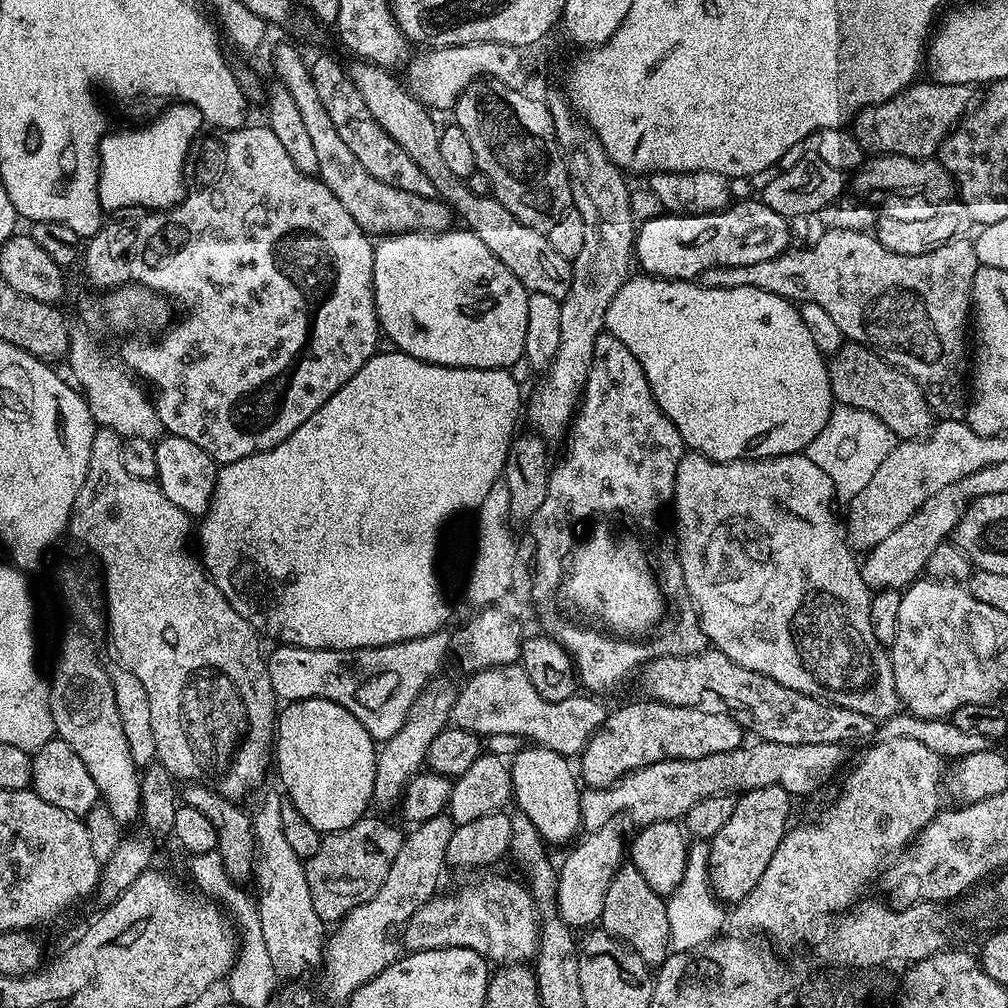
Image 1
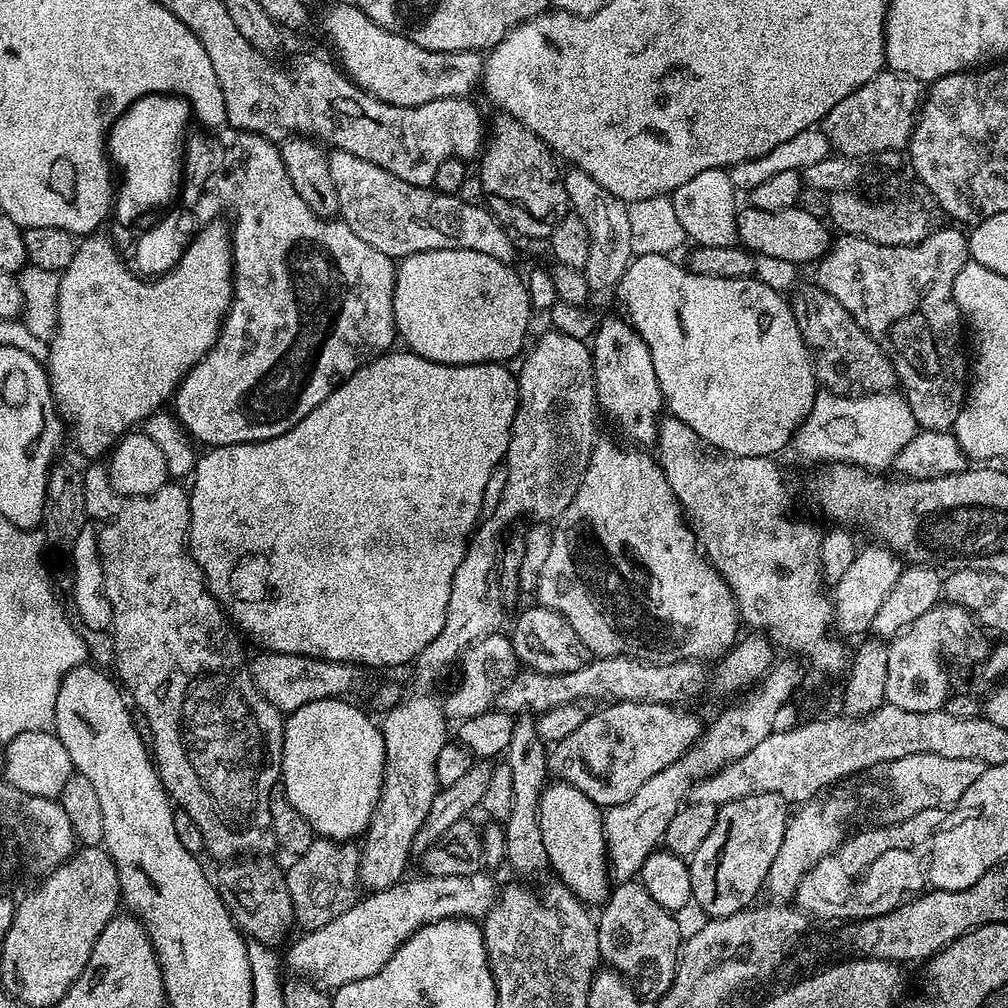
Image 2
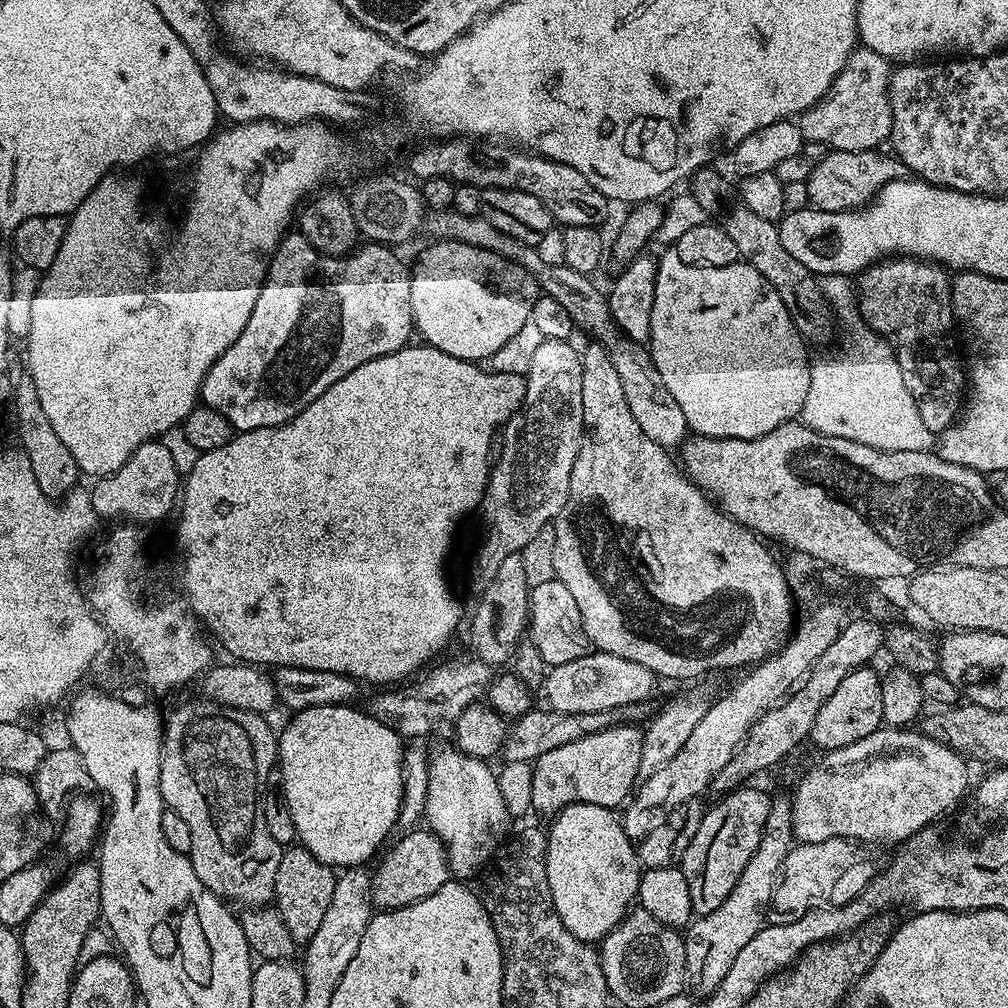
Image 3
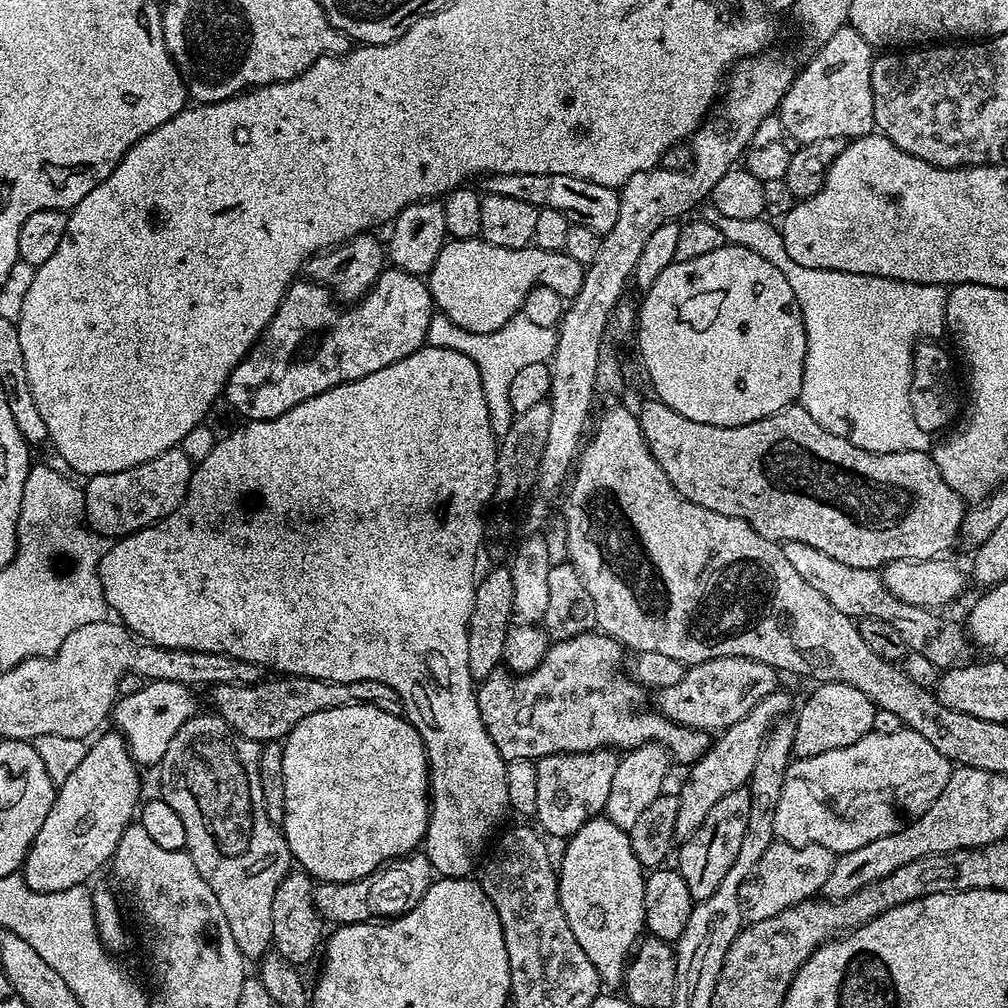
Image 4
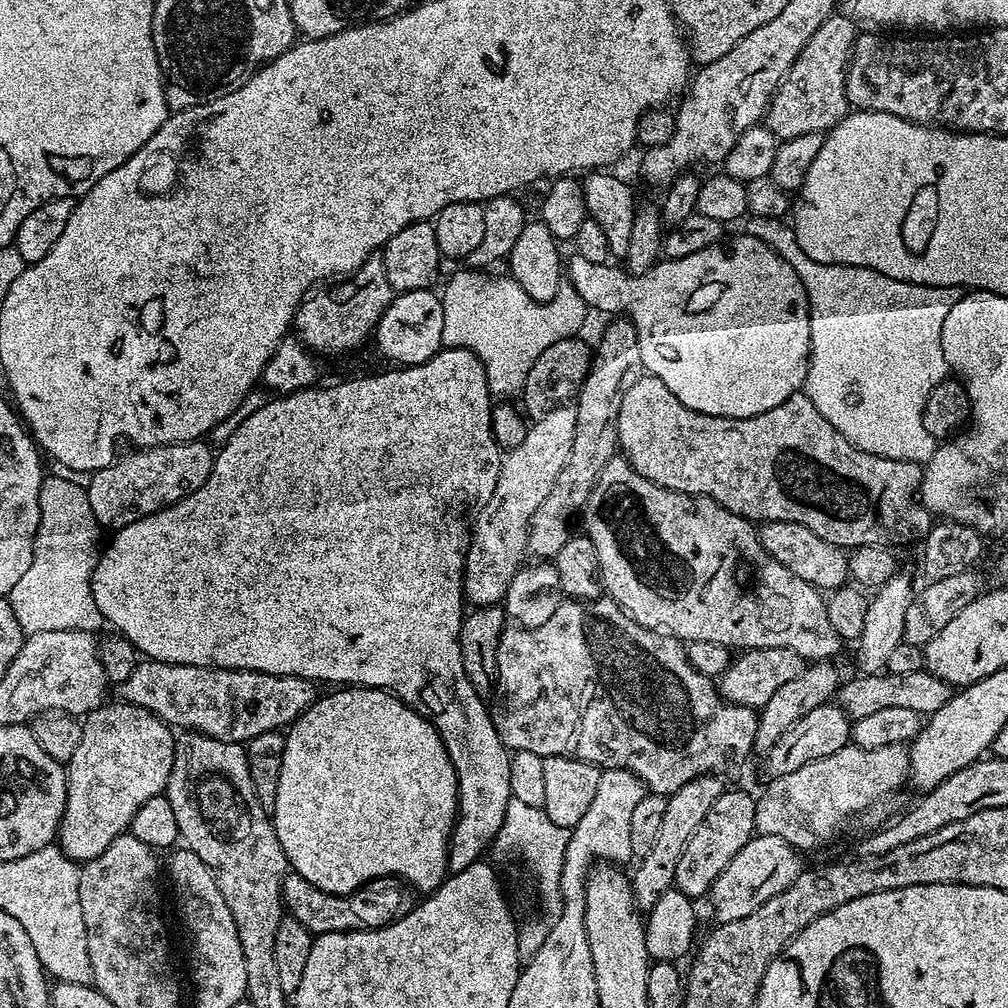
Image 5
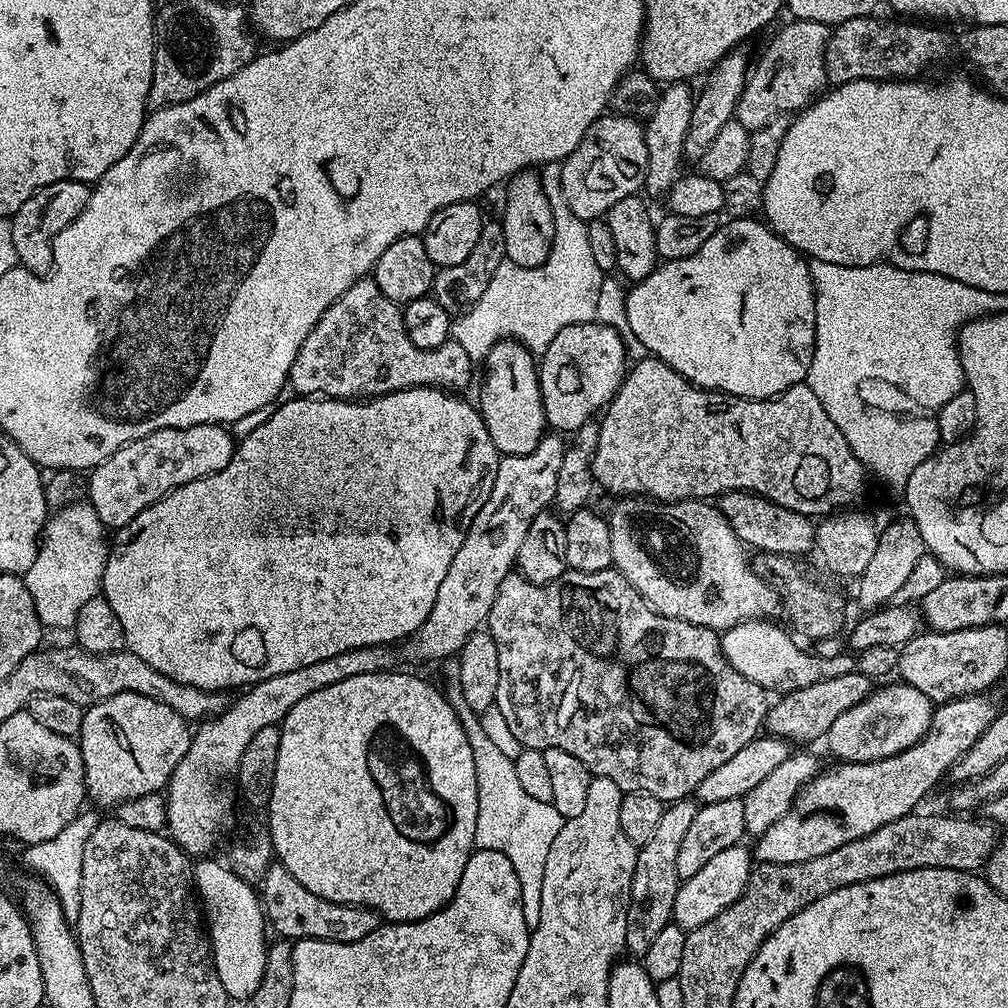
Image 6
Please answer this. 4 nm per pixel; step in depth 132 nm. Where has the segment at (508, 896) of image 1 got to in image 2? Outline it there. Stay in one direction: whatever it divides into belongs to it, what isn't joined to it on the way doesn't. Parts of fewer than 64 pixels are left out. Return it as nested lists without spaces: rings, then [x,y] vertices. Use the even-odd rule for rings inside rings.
[[[481,870],[469,876],[429,876],[421,875],[421,880],[411,880],[405,878],[399,884],[382,888],[368,894],[368,897],[357,899],[355,904],[351,904],[338,918],[326,922],[326,926],[305,931],[304,936],[300,936],[296,941],[293,939],[287,945],[288,960],[286,956],[286,968],[293,977],[303,978],[309,982],[315,982],[325,990],[335,990],[349,984],[358,982],[362,978],[370,978],[370,974],[378,974],[386,962],[424,924],[433,924],[439,920],[451,920],[453,918],[483,918],[488,915],[496,903],[498,895],[498,884],[495,884]]]

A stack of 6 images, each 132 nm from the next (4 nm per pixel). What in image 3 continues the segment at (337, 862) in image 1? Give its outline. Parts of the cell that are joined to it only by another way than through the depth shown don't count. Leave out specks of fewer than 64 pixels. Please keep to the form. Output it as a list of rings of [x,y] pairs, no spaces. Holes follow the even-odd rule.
[[[304,847],[284,848],[282,862],[278,862],[278,874],[274,874],[274,907],[282,914],[282,922],[286,922],[286,930],[290,930],[290,938],[294,938],[297,945],[307,945],[308,940],[318,934],[318,926],[326,915],[326,906],[330,906],[330,898],[334,898],[336,877],[331,864],[314,858],[314,854]]]

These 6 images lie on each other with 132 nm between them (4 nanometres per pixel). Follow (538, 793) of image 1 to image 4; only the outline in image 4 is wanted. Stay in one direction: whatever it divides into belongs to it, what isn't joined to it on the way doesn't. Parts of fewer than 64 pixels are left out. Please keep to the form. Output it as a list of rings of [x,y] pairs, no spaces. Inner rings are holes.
[[[607,818],[588,820],[586,826],[567,837],[564,857],[558,862],[560,905],[578,946],[594,962],[601,985],[623,985],[628,961],[645,931],[645,875],[646,870],[634,858],[627,831]]]

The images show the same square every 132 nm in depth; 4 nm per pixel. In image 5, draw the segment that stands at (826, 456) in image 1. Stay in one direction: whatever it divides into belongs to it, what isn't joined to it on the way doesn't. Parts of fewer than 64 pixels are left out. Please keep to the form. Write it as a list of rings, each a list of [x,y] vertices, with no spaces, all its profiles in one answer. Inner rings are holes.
[[[805,252],[798,254],[794,274],[798,274],[802,286],[808,291],[812,339],[803,395],[808,396],[810,402],[818,406],[818,414],[822,414],[846,442],[858,446],[858,450],[915,464],[926,462],[938,444],[926,430],[922,414],[934,386],[945,383],[950,376],[942,354],[942,322],[946,322],[950,306],[960,299],[961,289],[911,284],[898,278],[886,278],[886,274],[878,274],[869,268],[814,262],[814,258]]]

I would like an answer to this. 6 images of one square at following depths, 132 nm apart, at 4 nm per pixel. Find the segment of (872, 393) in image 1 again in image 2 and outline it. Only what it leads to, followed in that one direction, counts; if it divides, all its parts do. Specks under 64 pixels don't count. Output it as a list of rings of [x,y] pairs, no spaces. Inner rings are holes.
[[[809,286],[804,293],[795,291],[790,303],[804,345],[812,358],[816,379],[827,391],[836,392],[839,396],[855,396],[886,392],[897,387],[896,367],[880,349],[878,342],[874,342],[874,338],[870,338],[858,322],[854,322],[850,310],[846,310],[838,298],[830,298],[830,294],[822,289]]]

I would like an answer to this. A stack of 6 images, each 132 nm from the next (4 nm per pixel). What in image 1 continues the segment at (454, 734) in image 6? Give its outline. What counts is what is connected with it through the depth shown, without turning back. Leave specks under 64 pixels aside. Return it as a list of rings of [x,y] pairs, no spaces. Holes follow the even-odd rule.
[[[322,698],[293,700],[285,703],[279,709],[274,733],[274,768],[280,771],[280,780],[284,783],[285,790],[288,791],[287,799],[298,810],[298,814],[302,814],[302,818],[306,818],[306,822],[310,822],[310,826],[314,826],[314,830],[318,830],[321,834],[346,830],[350,826],[354,826],[354,822],[358,822],[369,811],[368,804],[373,803],[372,791],[374,790],[377,751],[377,741],[373,740],[372,735],[366,730],[366,726],[362,726],[362,722],[358,722],[358,718],[354,718],[354,714],[350,714],[350,710],[338,706],[338,702],[330,702]]]

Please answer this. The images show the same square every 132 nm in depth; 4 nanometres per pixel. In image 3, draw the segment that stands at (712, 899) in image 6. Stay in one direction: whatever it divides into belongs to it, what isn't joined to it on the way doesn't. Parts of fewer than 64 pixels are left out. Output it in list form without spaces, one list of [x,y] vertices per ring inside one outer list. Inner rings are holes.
[[[830,838],[826,842],[810,842],[809,844],[797,843],[789,851],[784,867],[780,871],[772,901],[766,909],[767,919],[773,924],[798,922],[798,918],[802,918],[802,914],[806,914],[811,908],[824,906],[829,902],[849,904],[876,877],[878,865],[872,857],[872,852],[873,849],[863,843],[842,838]]]

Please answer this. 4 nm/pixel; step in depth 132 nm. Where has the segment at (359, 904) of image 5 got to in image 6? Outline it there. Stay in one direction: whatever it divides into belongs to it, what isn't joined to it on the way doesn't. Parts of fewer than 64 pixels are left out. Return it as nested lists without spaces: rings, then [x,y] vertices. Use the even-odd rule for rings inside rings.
[[[273,862],[266,870],[264,877],[258,881],[260,905],[264,908],[264,919],[276,931],[277,937],[285,940],[325,940],[326,942],[358,942],[358,938],[366,938],[375,928],[380,927],[380,913],[370,908],[354,904],[339,904],[326,898],[318,898],[318,894],[310,894],[290,870],[279,862]]]

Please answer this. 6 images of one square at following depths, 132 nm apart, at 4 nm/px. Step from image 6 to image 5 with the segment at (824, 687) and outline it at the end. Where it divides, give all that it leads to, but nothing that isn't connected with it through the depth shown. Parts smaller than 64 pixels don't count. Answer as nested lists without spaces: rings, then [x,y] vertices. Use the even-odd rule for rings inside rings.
[[[924,668],[914,670],[914,674],[887,674],[861,675],[856,674],[853,680],[846,679],[839,685],[834,695],[835,703],[853,721],[867,718],[878,710],[887,710],[889,706],[905,710],[914,710],[921,714],[931,714],[942,710],[946,702],[950,702],[954,688],[953,685],[942,682],[934,674]]]

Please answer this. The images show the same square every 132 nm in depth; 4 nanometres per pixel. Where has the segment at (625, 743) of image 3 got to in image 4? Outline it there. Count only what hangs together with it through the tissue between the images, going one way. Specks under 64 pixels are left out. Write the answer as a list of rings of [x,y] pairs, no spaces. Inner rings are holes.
[[[607,748],[593,752],[563,752],[543,756],[535,761],[538,770],[538,810],[534,817],[535,823],[549,836],[567,838],[586,826],[588,820],[597,819],[603,813],[606,798],[610,798],[610,786],[619,761],[620,756]]]

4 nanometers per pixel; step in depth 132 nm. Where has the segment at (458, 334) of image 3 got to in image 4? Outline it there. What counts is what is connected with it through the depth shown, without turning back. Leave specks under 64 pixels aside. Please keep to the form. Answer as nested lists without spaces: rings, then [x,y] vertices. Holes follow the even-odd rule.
[[[482,238],[449,239],[438,254],[438,262],[434,262],[428,273],[426,283],[432,291],[433,305],[450,318],[450,322],[464,330],[490,334],[506,326],[506,322],[521,309],[534,326],[556,328],[566,307],[566,300],[560,296],[576,296],[584,274],[582,265],[574,262],[574,258],[565,251],[542,250],[535,246],[503,248]],[[539,284],[544,288],[536,288]],[[523,304],[524,308],[520,308]]]

